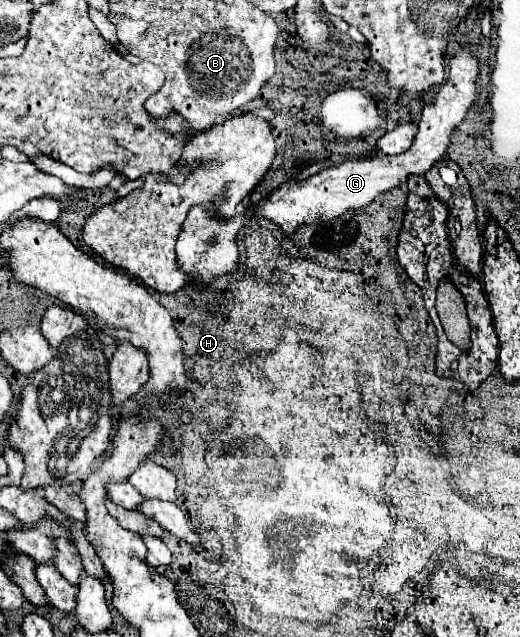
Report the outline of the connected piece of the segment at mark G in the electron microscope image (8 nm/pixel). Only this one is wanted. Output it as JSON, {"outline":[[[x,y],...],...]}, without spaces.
{"outline":[[[469,42],[459,44],[457,54],[449,62],[449,78],[441,84],[431,104],[423,106],[419,132],[411,144],[411,148],[397,156],[377,154],[373,160],[345,162],[341,166],[327,168],[315,176],[309,176],[301,182],[293,182],[279,192],[273,192],[263,204],[253,204],[257,216],[273,218],[281,222],[283,228],[297,228],[305,222],[319,222],[329,218],[329,214],[343,214],[347,210],[355,210],[361,204],[369,204],[379,192],[385,192],[401,182],[407,182],[411,174],[423,176],[435,162],[439,162],[439,150],[447,150],[449,138],[455,128],[461,124],[461,118],[467,116],[469,108],[477,96],[477,78],[479,78],[479,58],[473,54],[473,46]]]}

